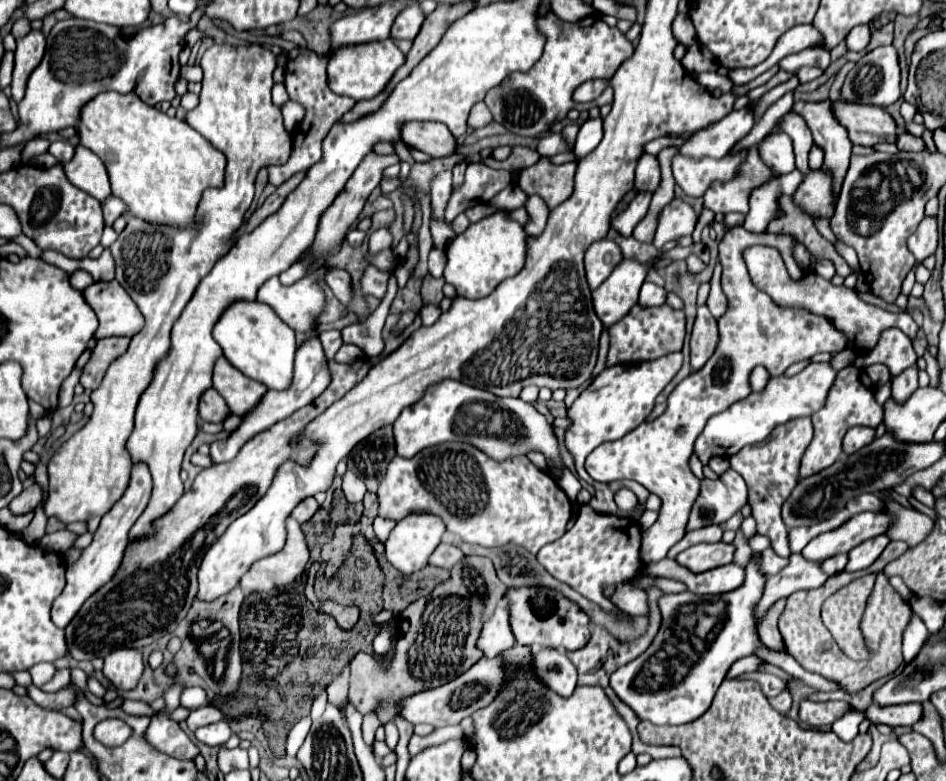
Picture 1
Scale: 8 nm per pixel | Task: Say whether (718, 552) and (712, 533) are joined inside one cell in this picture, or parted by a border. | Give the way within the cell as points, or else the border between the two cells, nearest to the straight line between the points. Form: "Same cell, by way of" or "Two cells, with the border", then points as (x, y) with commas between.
Two cells, with the border (676, 560), (676, 557), (682, 551), (685, 551), (692, 545), (697, 545), (698, 543), (717, 543), (722, 540)

